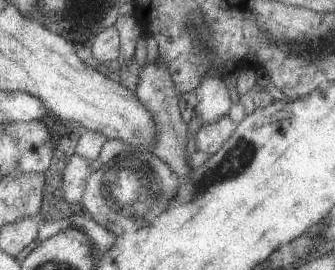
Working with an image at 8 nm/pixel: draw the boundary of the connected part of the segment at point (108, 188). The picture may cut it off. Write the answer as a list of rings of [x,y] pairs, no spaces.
[[[127,147],[88,175],[79,203],[84,214],[113,233],[135,232],[147,225],[157,210],[165,210],[179,189],[180,178],[151,152]]]

